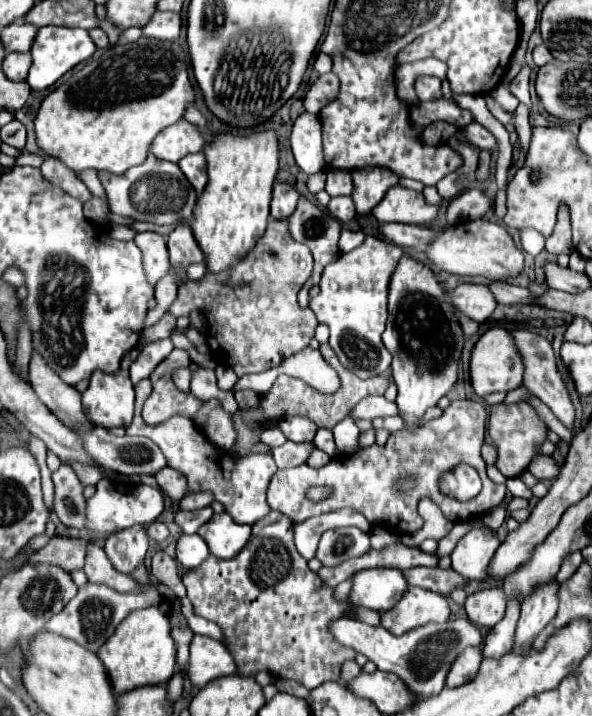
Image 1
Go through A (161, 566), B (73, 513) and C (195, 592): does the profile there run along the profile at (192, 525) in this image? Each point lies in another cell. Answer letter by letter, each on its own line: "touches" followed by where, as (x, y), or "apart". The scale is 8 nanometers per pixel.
A: apart
B: apart
C: apart

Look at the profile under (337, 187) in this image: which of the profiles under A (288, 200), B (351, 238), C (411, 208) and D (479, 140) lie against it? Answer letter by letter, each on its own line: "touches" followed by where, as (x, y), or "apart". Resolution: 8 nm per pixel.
A: apart
B: apart
C: apart
D: apart

